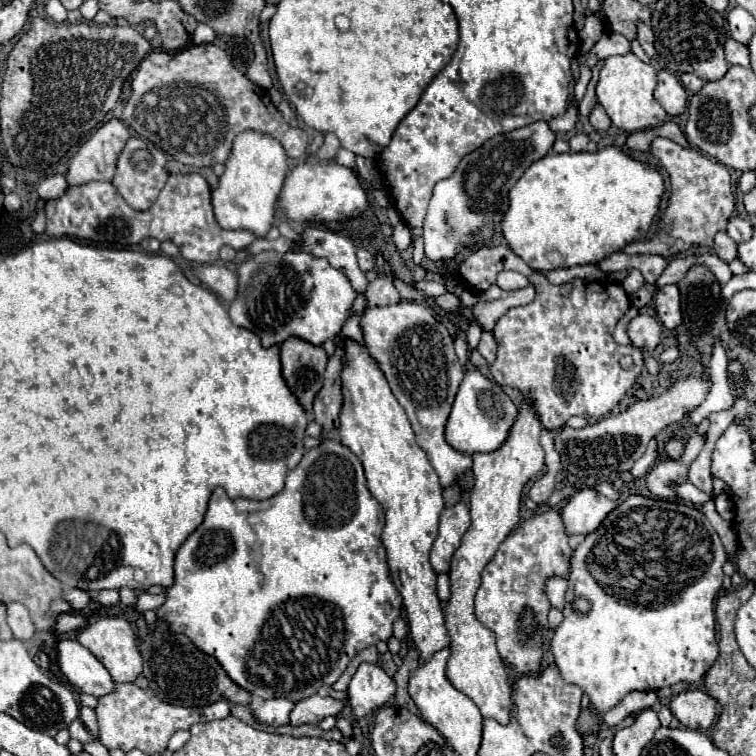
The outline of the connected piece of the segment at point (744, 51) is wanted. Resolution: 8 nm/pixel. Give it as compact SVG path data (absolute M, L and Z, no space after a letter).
M727 39L725 43L725 59L729 65L741 65L749 67L749 49L735 39Z

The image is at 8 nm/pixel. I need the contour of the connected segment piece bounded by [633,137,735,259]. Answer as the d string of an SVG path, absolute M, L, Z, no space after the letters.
M665 137L653 139L651 155L659 159L659 165L669 173L671 195L661 215L663 225L659 227L659 231L655 233L651 241L641 243L641 247L633 249L633 253L653 253L653 255L671 259L671 257L683 255L691 247L711 247L715 233L725 229L735 209L731 175L727 167L723 163L711 161L711 157L699 151L683 149L681 145Z

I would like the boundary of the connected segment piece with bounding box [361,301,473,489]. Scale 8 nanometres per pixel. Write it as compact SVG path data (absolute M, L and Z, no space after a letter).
M409 301L367 309L363 313L361 327L367 351L383 371L395 399L405 409L413 425L417 443L427 453L433 469L437 471L441 487L447 489L455 485L459 475L473 467L473 459L471 455L453 449L445 441L445 423L465 375L463 367L457 361L451 335L427 307Z

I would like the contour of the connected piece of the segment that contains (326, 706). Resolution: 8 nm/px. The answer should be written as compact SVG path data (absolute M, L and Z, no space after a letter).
M311 695L307 699L301 699L295 703L295 709L291 711L291 725L319 725L319 721L327 715L337 717L347 705L345 699L333 699L333 697L321 697L321 695Z

